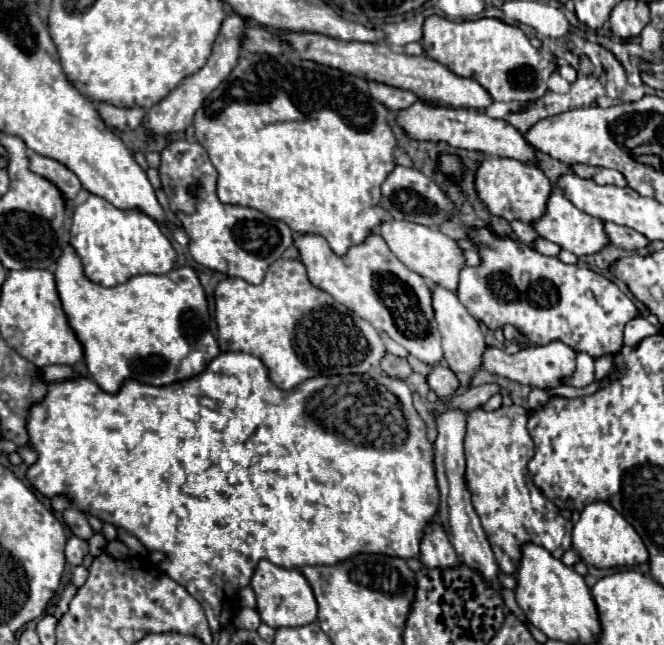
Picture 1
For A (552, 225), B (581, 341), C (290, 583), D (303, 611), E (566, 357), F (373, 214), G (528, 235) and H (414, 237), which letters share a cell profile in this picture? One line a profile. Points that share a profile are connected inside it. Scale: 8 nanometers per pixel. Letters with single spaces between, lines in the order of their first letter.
A
B
C D
E
F
G
H

